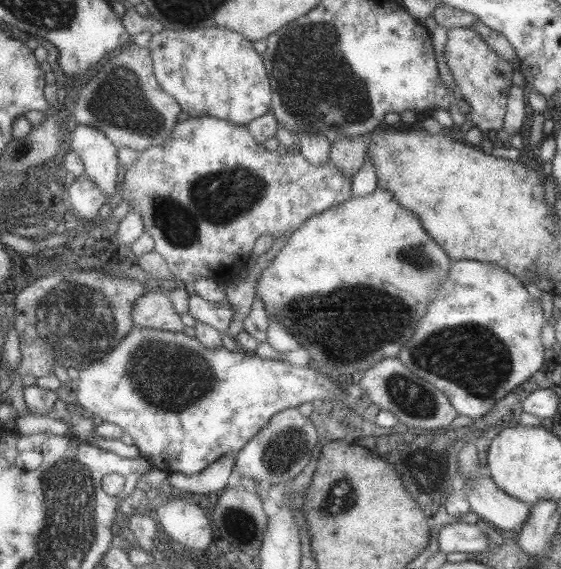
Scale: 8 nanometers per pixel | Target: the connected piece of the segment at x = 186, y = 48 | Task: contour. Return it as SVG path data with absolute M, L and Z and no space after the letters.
M212 26L182 31L163 28L151 36L147 46L158 87L174 99L182 113L186 113L188 117L210 116L226 120L230 124L245 125L271 111L270 82L262 58L254 51L252 44L252 41L244 39L239 32Z

